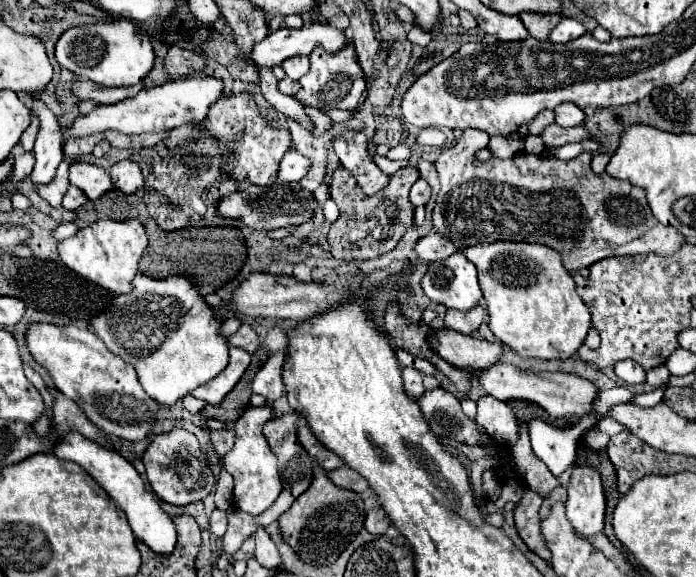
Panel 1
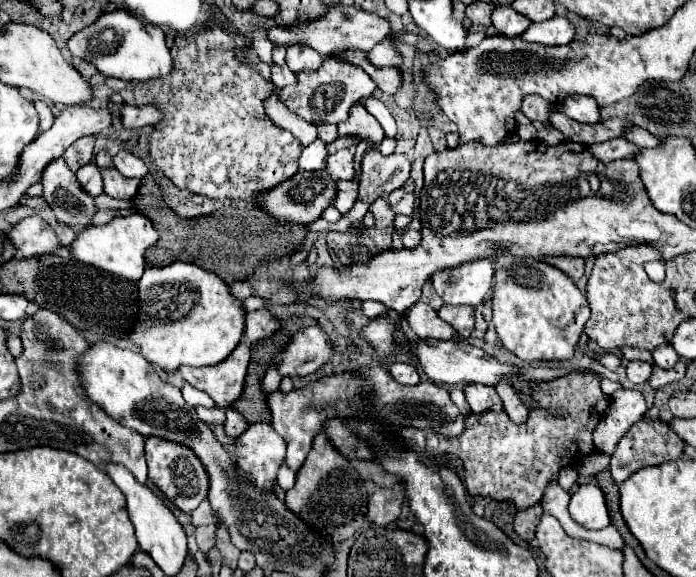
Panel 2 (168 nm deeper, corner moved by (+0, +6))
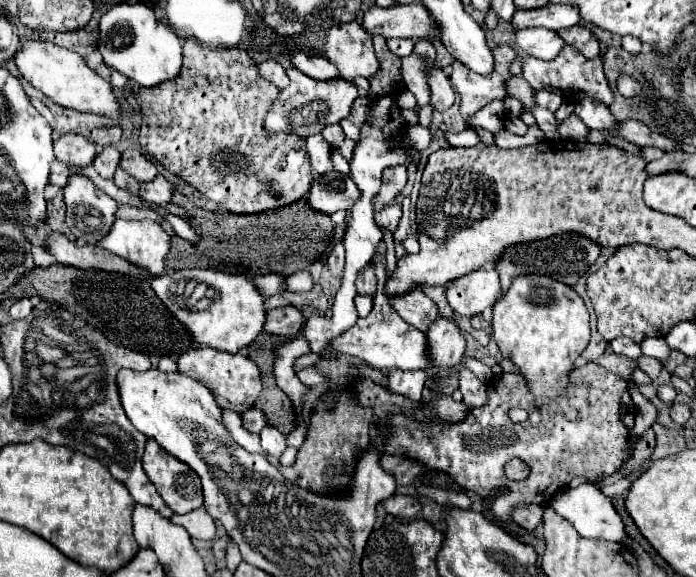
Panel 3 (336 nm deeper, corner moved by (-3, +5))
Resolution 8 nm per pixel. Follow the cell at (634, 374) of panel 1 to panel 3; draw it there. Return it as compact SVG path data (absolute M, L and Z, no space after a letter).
M641 355L639 357L639 369L643 369L651 379L657 379L659 373L661 373L661 369L663 369L663 365L657 359L653 359L653 357Z

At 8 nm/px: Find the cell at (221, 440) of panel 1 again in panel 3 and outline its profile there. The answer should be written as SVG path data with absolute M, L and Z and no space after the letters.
M247 409L247 413L241 415L243 417L243 425L253 431L253 433L259 433L265 425L267 425L267 419L265 419L265 413L259 411L259 409Z

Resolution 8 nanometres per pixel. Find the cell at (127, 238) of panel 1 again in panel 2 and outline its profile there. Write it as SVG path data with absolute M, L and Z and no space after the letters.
M142 214L116 216L108 224L84 228L72 242L72 254L82 264L90 264L100 270L112 272L120 278L126 278L130 282L136 282L144 272L144 252L146 248L156 244L156 240L158 240L158 232L154 230L154 226L146 216Z

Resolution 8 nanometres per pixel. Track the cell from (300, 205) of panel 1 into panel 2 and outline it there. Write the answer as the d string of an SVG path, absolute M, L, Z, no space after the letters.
M300 170L298 174L294 174L292 178L284 180L282 184L270 188L270 190L264 190L264 192L258 192L254 198L256 202L256 208L262 208L266 212L270 212L276 220L280 222L296 222L296 224L310 224L314 222L316 218L320 218L322 210L326 206L332 204L332 198L336 194L336 182L326 174L326 172L304 172Z

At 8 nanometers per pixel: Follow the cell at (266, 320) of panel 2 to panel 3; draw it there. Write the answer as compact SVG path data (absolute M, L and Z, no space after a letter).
M287 305L287 307L277 307L267 313L267 325L265 331L273 335L283 335L283 337L295 337L303 329L303 315L297 307Z

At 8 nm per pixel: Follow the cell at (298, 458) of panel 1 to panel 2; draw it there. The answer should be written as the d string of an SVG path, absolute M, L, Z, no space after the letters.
M384 366L360 368L358 372L342 372L330 378L322 378L300 390L292 390L292 392L274 390L266 396L270 414L272 414L272 426L288 444L286 464L292 472L298 472L302 468L310 452L308 432L302 432L302 424L324 424L324 420L334 418L336 412L332 410L332 404L336 402L336 398L338 398L340 414L350 414L354 410L360 410L360 412L370 410L376 418L382 418L390 424L404 424L404 426L414 426L422 430L428 428L448 438L460 436L464 432L464 418L460 410L456 408L456 404L450 400L448 390L440 384L420 382L416 386L402 386L392 378L392 374Z

